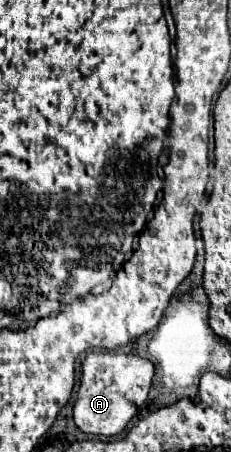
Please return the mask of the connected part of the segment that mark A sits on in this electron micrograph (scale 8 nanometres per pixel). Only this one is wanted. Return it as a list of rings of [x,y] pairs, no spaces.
[[[92,351],[82,363],[82,383],[74,405],[76,425],[90,435],[118,435],[148,399],[156,365],[138,355]]]

